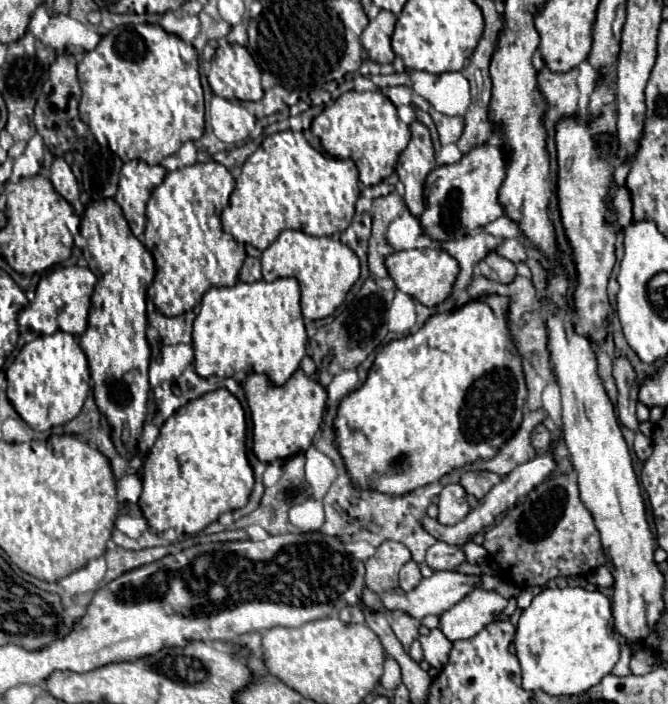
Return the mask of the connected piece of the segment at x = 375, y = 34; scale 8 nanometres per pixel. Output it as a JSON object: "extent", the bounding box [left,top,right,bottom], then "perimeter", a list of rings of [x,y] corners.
{"extent":[360,10,396,64],"perimeter":[[[380,10],[380,14],[370,20],[370,24],[360,36],[360,42],[369,59],[380,64],[394,60],[394,52],[390,46],[394,24],[396,24],[396,16],[388,10]]]}

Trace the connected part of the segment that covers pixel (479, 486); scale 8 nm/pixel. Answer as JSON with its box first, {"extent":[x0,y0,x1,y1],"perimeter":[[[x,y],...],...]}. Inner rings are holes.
{"extent":[460,472,500,500],"perimeter":[[[464,472],[460,478],[460,484],[464,486],[464,490],[472,496],[476,496],[478,500],[484,498],[484,494],[488,494],[488,490],[500,482],[500,476],[494,472]]]}

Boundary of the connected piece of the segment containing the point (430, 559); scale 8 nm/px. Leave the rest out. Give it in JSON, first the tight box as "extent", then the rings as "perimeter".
{"extent":[426,542,466,570],"perimeter":[[[436,542],[426,552],[426,564],[432,570],[454,570],[464,560],[466,560],[464,552],[452,544],[446,544],[446,542]]]}

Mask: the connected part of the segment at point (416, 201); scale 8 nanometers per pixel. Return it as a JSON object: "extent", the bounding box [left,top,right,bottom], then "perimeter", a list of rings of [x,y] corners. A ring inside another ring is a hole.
{"extent":[398,122,436,216],"perimeter":[[[422,122],[410,124],[412,140],[404,148],[398,158],[398,176],[406,186],[404,202],[412,216],[420,216],[424,212],[424,182],[430,170],[436,166],[434,148],[430,140],[430,132]]]}

